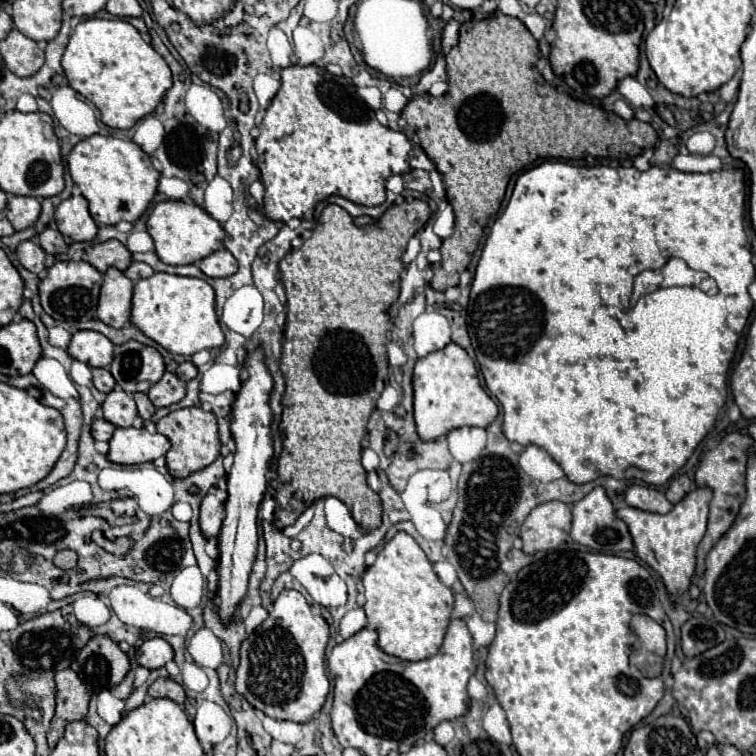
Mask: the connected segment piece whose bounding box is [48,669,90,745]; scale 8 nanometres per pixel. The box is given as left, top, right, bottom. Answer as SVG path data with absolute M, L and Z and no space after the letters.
M72 669L58 671L54 681L56 681L56 715L52 719L52 729L48 733L50 745L54 745L64 735L64 727L70 721L84 719L90 701L90 693L86 691L84 683Z

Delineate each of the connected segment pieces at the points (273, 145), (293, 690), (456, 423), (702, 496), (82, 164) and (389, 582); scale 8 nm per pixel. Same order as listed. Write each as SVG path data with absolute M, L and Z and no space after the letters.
M292 65L292 67L286 67L282 69L282 85L276 93L276 97L272 99L270 107L266 109L264 113L264 119L260 123L260 137L256 139L256 153L258 153L258 169L260 169L260 181L264 183L264 215L272 221L280 221L280 223L286 223L290 221L292 217L298 217L298 219L310 219L314 215L314 207L318 201L330 197L330 195L340 195L340 197L346 197L358 205L366 205L366 207L376 207L380 203L384 203L386 199L386 179L390 175L404 175L404 173L410 173L410 141L406 139L406 135L402 131L392 131L384 125L378 123L374 111L364 103L364 99L356 93L356 87L348 83L346 77L336 77L336 75L330 75L326 69L320 69L316 65L308 65L308 67L302 67L302 65Z
M284 589L268 619L242 643L236 691L272 719L308 723L322 709L330 689L324 663L328 639L330 629L324 617L314 615L302 593Z
M448 343L444 349L434 351L414 365L412 375L414 385L414 421L420 439L434 441L454 427L488 427L496 415L498 405L482 389L478 381L478 371L468 353L456 345Z
M694 489L680 503L676 503L674 509L666 515L648 513L634 507L622 507L616 511L618 519L622 519L628 525L636 555L644 563L648 563L654 571L660 573L666 589L672 595L682 595L690 587L696 563L696 547L706 535L710 499L712 499L710 489Z
M92 135L76 143L70 151L68 171L82 195L90 203L90 215L96 223L118 225L120 221L138 221L156 195L160 173L134 141L122 141L108 135Z
M398 531L382 547L374 565L364 571L362 583L368 629L378 633L382 651L404 661L422 661L440 649L454 609L454 595L438 579L426 553L408 533Z

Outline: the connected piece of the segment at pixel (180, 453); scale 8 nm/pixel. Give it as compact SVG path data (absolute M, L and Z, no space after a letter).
M186 407L186 409L178 409L168 413L166 417L162 417L156 423L158 433L166 435L172 443L170 451L166 453L166 465L168 465L168 473L174 479L184 479L186 475L200 471L204 467L208 467L218 455L220 455L220 437L218 437L218 423L212 411L204 411L202 407Z

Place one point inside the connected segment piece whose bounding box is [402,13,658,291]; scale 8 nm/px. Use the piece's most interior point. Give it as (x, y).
(469, 133)

